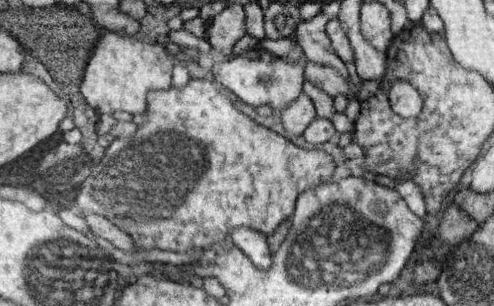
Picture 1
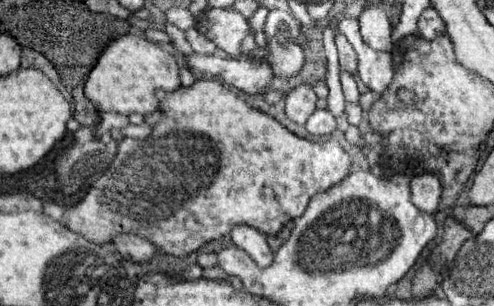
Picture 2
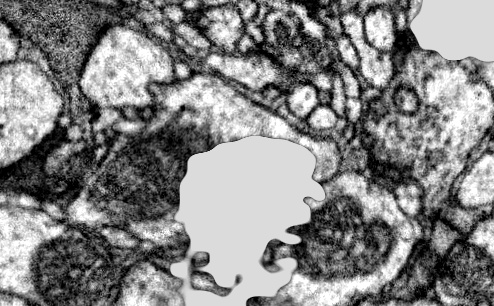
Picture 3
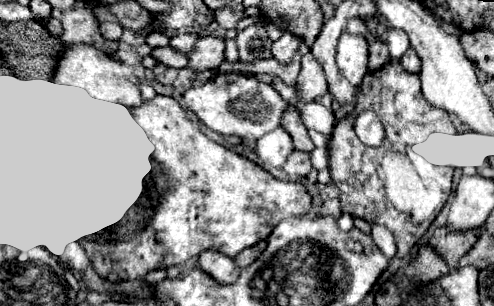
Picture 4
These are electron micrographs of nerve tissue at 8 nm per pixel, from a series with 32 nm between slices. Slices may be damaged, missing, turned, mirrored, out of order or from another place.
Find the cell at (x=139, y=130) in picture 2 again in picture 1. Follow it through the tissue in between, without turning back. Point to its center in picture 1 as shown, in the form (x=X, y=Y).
(x=122, y=129)

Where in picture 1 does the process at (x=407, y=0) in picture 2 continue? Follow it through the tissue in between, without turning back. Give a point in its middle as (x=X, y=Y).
(x=417, y=2)

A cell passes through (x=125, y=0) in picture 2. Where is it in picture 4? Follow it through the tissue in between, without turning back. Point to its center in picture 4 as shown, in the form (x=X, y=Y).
(x=112, y=31)

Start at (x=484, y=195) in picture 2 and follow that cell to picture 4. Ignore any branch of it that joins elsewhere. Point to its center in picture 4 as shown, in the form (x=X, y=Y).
(x=476, y=196)

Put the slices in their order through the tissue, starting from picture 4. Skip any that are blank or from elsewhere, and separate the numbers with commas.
4, 1, 3, 2

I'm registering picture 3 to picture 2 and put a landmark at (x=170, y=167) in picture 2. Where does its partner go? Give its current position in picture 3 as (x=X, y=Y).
(x=163, y=170)

